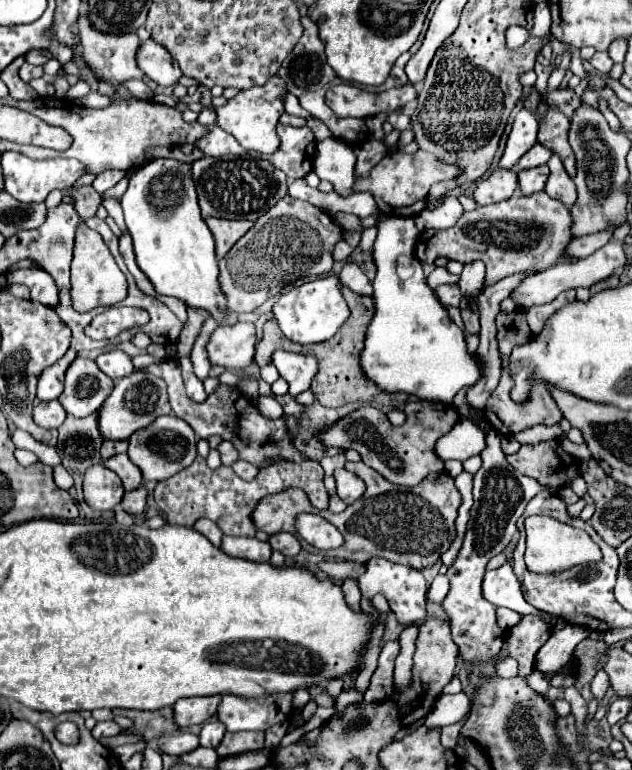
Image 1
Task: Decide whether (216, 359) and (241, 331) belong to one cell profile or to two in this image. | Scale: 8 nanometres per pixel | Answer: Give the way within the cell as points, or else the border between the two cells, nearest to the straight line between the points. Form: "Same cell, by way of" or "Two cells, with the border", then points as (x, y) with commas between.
Same cell, by way of (229, 346)

